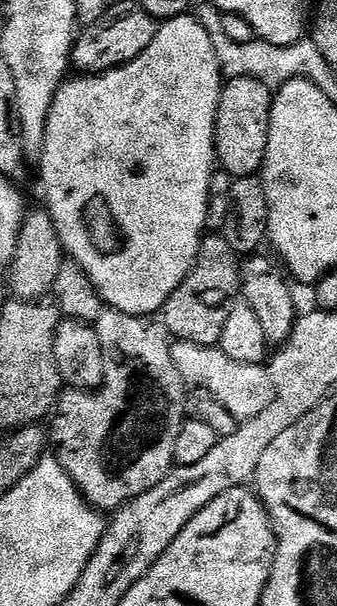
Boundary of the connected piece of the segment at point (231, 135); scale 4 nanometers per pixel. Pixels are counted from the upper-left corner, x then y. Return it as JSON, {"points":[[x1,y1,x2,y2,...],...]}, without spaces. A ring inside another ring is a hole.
{"points":[[231,78,223,85,214,125,216,162,236,178,253,178,259,173,268,152,268,132,275,91,255,78]]}

